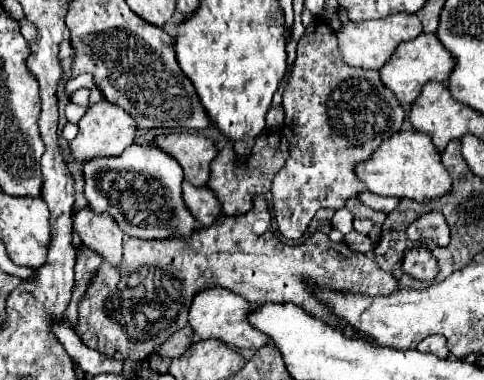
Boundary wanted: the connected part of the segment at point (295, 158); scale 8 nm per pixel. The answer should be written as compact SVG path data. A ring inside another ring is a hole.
M314 19L314 21L304 29L304 35L302 35L302 39L300 39L298 45L296 45L294 71L292 71L290 83L288 83L286 89L284 89L282 105L284 105L284 111L286 111L284 135L286 135L286 139L288 139L288 143L290 143L290 157L286 159L284 167L276 173L276 177L274 177L274 181L272 181L272 201L274 201L276 223L278 223L280 233L282 233L286 239L300 239L318 209L322 209L322 207L330 207L330 209L334 209L334 211L336 211L336 209L342 209L348 199L358 197L358 195L366 189L366 187L360 183L360 179L356 179L356 175L354 175L354 165L360 163L360 161L364 161L364 159L368 159L368 155L372 155L372 151L376 149L376 145L380 145L384 139L388 139L388 135L394 135L396 131L400 131L406 113L404 113L402 105L396 103L396 99L392 99L392 93L380 83L378 71L374 71L374 69L360 69L360 67L348 67L348 65L340 59L340 53L338 53L338 47L336 47L336 35L334 35L332 27L330 27L326 21L320 21L320 19Z

